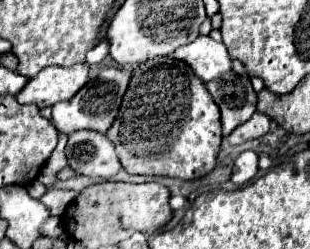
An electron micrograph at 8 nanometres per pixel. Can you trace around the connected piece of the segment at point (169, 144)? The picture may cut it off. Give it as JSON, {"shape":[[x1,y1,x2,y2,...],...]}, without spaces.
{"shape":[[171,56,153,58,133,70,127,94,123,96,119,114,107,130,109,140,115,144,119,160,129,174,159,174,179,180,195,180,207,176,215,168,215,158,221,144,219,108,205,88,205,82,185,64]]}

